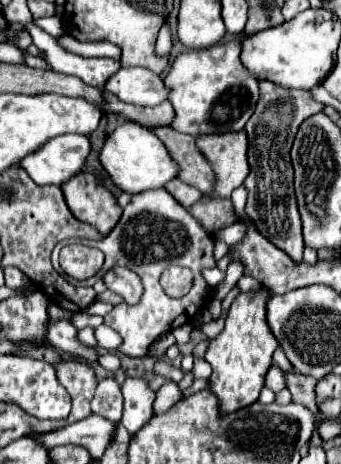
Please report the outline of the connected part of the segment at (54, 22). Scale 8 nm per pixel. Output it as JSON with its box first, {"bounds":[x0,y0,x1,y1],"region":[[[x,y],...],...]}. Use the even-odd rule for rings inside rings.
{"bounds":[34,16,65,37],"region":[[[56,16],[39,18],[34,20],[34,23],[54,37],[59,37],[65,33],[61,18]]]}

